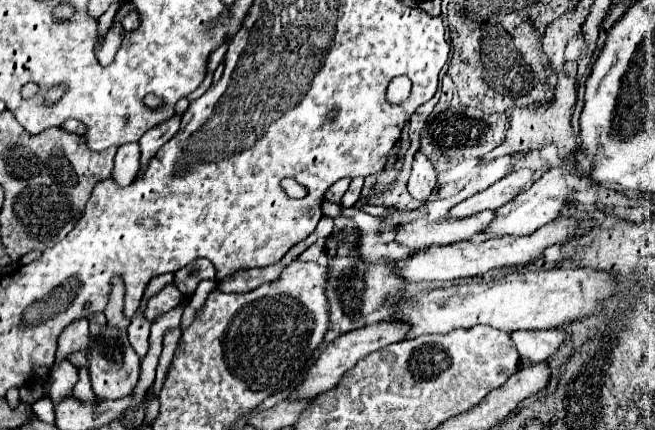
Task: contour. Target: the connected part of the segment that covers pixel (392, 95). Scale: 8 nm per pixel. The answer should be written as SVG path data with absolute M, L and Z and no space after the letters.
M408 77L392 79L392 83L388 85L388 101L398 105L404 99L408 99L408 95L410 95L410 79Z

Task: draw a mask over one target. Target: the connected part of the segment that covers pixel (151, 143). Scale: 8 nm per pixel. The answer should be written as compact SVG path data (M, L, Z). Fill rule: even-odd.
M176 115L176 117L172 117L172 121L166 121L164 125L158 125L154 129L150 129L148 133L144 133L144 137L140 139L142 155L140 155L140 169L138 169L136 177L144 175L144 169L148 167L148 161L158 153L158 149L162 145L166 145L172 139L172 135L176 135L178 125L180 125L180 117Z

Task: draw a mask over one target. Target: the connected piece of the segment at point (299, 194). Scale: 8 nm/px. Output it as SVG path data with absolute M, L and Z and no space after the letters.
M284 178L281 187L290 198L300 199L307 195L307 188L292 178Z

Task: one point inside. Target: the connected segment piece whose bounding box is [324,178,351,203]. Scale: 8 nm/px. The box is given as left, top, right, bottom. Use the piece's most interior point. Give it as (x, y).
(334, 194)

